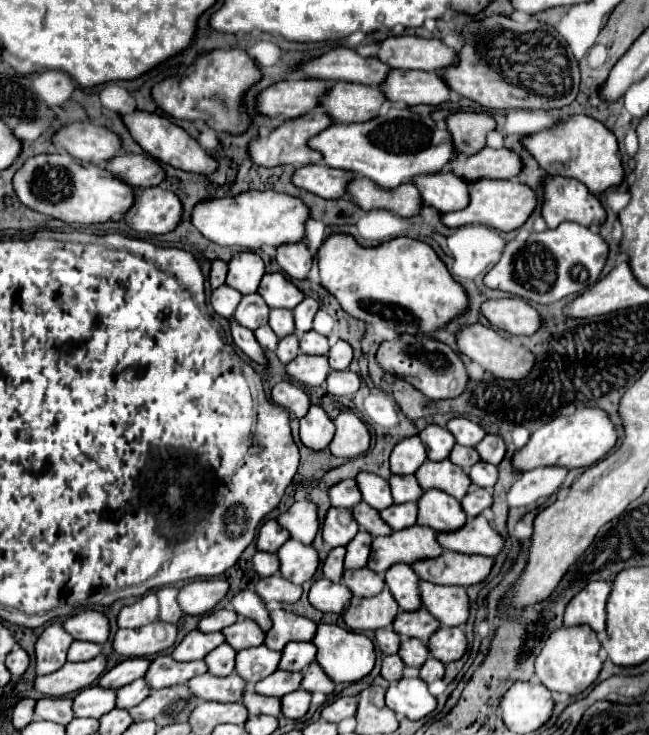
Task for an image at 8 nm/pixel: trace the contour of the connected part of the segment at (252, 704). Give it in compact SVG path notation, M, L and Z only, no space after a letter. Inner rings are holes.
M248 689L242 697L242 705L250 711L250 715L280 715L282 713L282 703L280 699L274 697L262 697L256 691Z

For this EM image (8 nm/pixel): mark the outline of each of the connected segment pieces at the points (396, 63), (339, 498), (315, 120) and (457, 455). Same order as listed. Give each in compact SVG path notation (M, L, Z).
M402 35L382 41L382 61L392 69L440 71L458 65L458 53L440 39Z
M344 479L330 489L330 501L332 501L332 507L352 509L354 505L358 505L362 501L362 495L360 495L354 479Z
M314 109L314 111L306 113L306 115L302 115L300 119L282 123L268 137L258 137L256 141L252 141L250 143L250 157L254 159L254 163L264 165L264 167L278 167L278 165L304 167L304 165L320 163L322 161L322 153L310 149L308 141L314 135L318 135L320 131L324 131L326 127L330 127L330 125L332 125L332 117L328 117L328 113L324 109Z
M456 445L450 453L450 461L458 467L462 467L464 471L468 471L474 463L480 461L480 455L474 447L462 447L462 445Z

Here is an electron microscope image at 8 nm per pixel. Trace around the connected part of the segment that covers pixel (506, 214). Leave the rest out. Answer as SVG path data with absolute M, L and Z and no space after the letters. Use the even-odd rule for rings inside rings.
M480 179L476 183L470 183L470 205L466 209L446 213L442 215L442 223L446 227L462 227L470 223L480 223L494 227L498 231L514 231L526 223L526 219L532 215L532 211L538 205L536 193L518 181L498 181L498 179Z

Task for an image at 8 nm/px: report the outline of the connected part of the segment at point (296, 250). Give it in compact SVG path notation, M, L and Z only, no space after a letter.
M304 243L282 245L276 249L276 261L284 269L284 273L292 279L306 279L312 267L312 253Z

